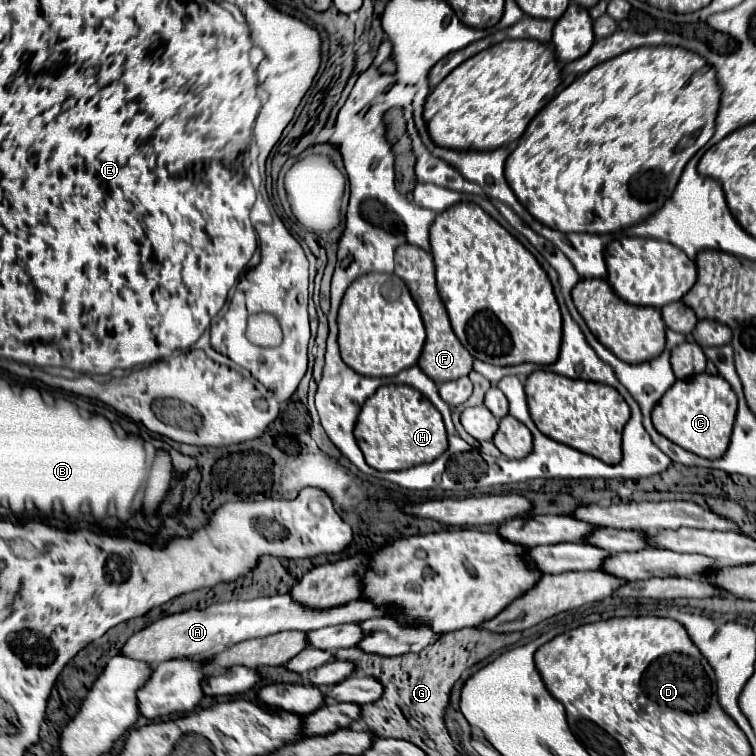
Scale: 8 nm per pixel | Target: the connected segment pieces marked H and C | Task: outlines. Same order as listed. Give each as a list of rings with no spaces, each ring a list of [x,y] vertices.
[[[402,384],[380,386],[364,402],[354,428],[354,436],[366,464],[380,472],[406,470],[424,462],[432,462],[448,448],[440,412],[418,390]]]
[[[702,372],[686,380],[676,380],[666,396],[662,396],[660,402],[654,406],[652,422],[654,428],[674,444],[702,458],[714,460],[728,450],[736,408],[738,400],[728,382],[722,376],[710,376]]]

